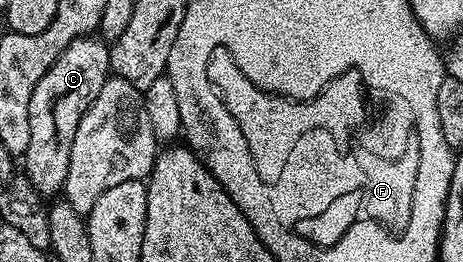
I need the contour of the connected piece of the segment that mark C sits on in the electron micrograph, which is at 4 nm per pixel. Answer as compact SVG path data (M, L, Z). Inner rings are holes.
M91 35L78 37L68 43L60 59L56 59L56 63L48 67L44 79L36 83L36 91L32 91L32 103L28 103L32 139L28 139L28 151L24 154L24 175L42 198L57 198L65 190L76 127L80 119L84 119L84 111L88 111L92 99L100 95L104 83L111 76L110 45L101 36Z

